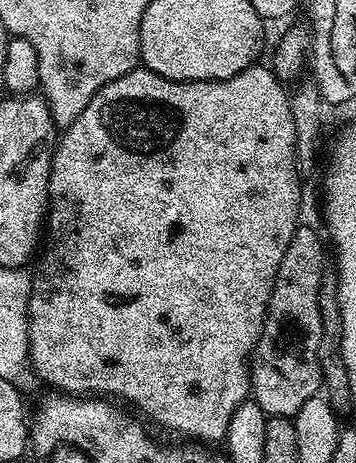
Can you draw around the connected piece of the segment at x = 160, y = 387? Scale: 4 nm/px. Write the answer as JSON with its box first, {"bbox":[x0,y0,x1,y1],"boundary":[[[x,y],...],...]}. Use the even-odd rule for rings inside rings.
{"bbox":[30,62,303,446],"boundary":[[[255,62],[250,67],[240,70],[240,74],[232,74],[232,78],[223,80],[169,80],[155,72],[149,72],[145,66],[139,66],[133,72],[124,74],[108,86],[104,86],[84,106],[84,114],[72,122],[59,135],[58,143],[54,150],[52,166],[50,167],[50,203],[48,205],[48,231],[44,236],[44,247],[37,257],[38,269],[33,269],[30,282],[30,363],[39,381],[47,380],[51,389],[62,394],[101,394],[106,398],[117,398],[127,405],[135,404],[148,419],[170,432],[179,432],[187,436],[187,441],[201,442],[206,446],[214,446],[214,443],[225,441],[228,422],[232,422],[232,414],[236,414],[238,407],[251,395],[250,390],[250,361],[254,345],[258,342],[258,335],[262,332],[262,323],[266,317],[266,304],[274,289],[274,283],[278,277],[278,267],[284,258],[284,250],[288,250],[288,242],[292,242],[292,234],[300,226],[298,211],[302,208],[302,184],[303,177],[298,175],[296,166],[296,129],[292,118],[292,106],[290,105],[291,93],[287,85],[279,80],[273,67],[261,68],[261,63]]]}

